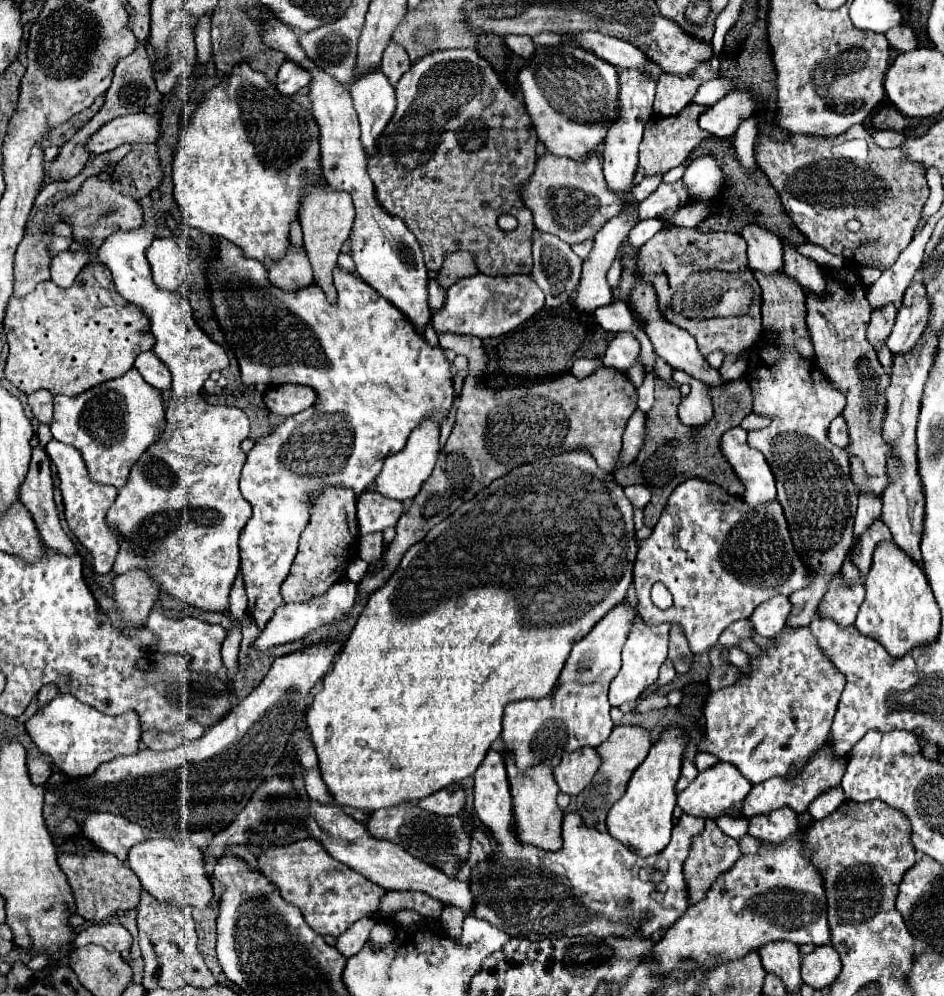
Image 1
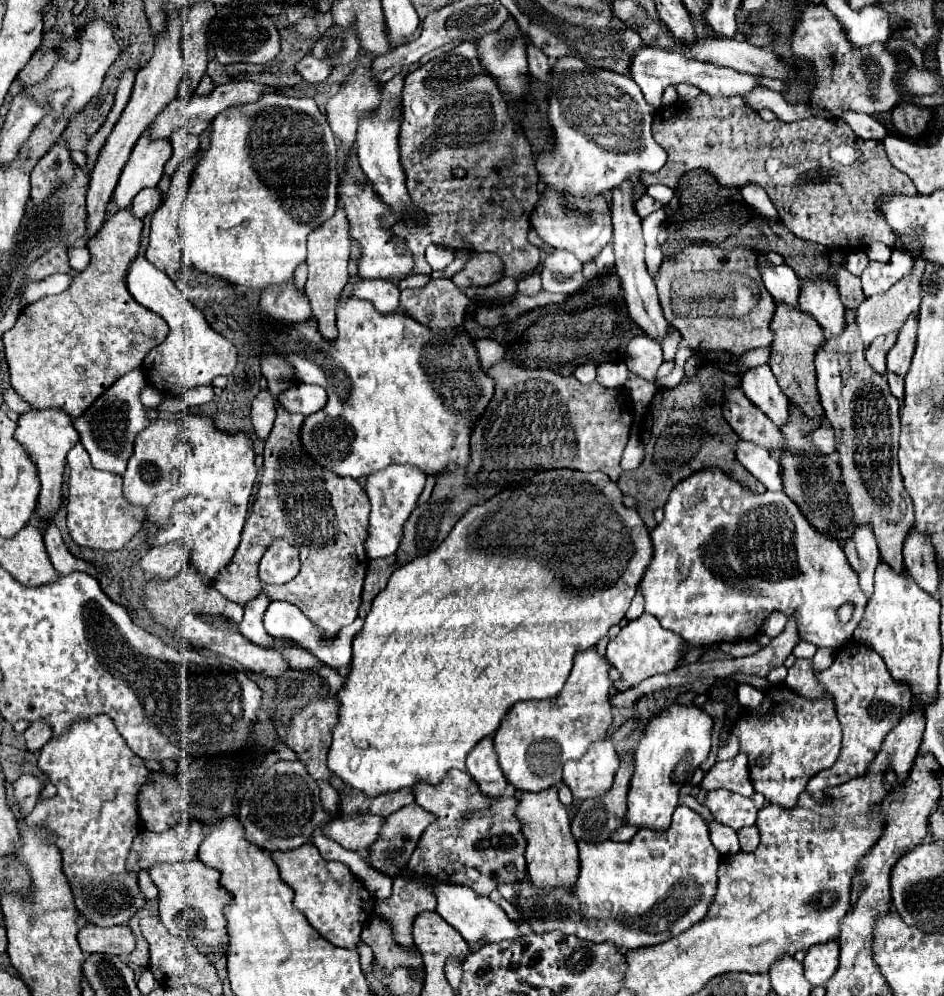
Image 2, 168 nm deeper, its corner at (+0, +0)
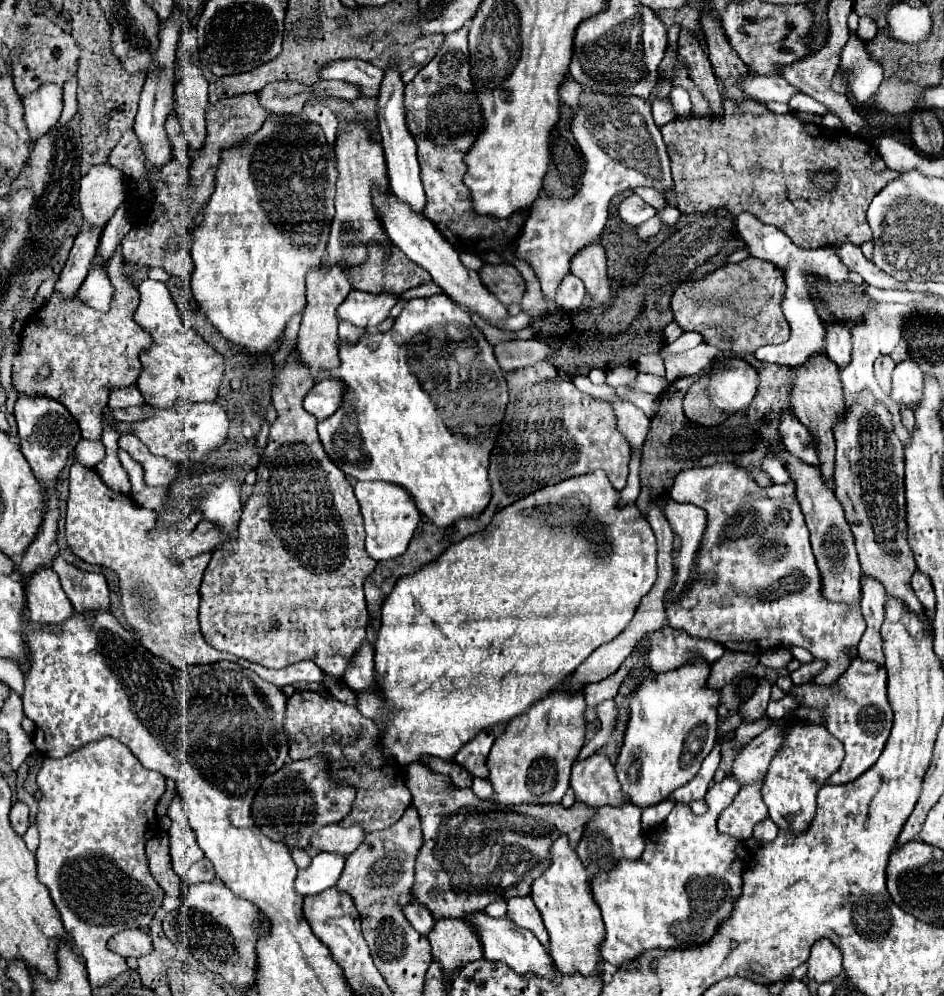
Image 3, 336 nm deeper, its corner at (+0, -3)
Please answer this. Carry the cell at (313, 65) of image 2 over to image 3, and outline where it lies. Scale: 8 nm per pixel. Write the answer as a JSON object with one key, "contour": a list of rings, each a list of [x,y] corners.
{"contour":[[[338,60],[338,64],[322,68],[320,76],[324,80],[344,80],[348,84],[354,84],[362,96],[378,98],[380,84],[384,80],[384,70],[364,60]]]}

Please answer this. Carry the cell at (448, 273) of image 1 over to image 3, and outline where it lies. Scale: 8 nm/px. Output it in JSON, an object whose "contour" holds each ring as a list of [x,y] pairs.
{"contour":[[[484,264],[480,268],[480,276],[482,276],[482,282],[486,282],[486,288],[504,306],[520,304],[526,290],[526,282],[512,264],[500,264],[500,266]]]}

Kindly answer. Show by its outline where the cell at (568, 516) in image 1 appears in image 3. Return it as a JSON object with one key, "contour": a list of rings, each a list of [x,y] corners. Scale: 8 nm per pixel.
{"contour":[[[594,470],[590,474],[582,474],[582,476],[574,476],[570,480],[564,480],[560,484],[554,484],[554,486],[546,486],[542,490],[536,490],[534,494],[510,504],[510,508],[502,508],[502,512],[498,512],[494,516],[494,520],[490,522],[490,526],[484,530],[484,532],[478,532],[474,536],[468,536],[466,540],[458,542],[458,544],[452,544],[434,564],[428,564],[426,568],[422,568],[422,572],[416,572],[414,576],[404,576],[396,586],[394,586],[394,592],[386,598],[386,602],[382,604],[382,626],[380,626],[380,632],[378,632],[378,640],[376,640],[376,646],[374,646],[374,664],[376,664],[376,672],[378,672],[378,682],[380,682],[380,692],[382,696],[386,698],[386,708],[388,708],[388,720],[384,724],[384,736],[380,738],[380,750],[386,754],[386,756],[392,756],[390,762],[398,764],[398,766],[406,766],[410,762],[420,762],[420,756],[422,754],[430,754],[430,756],[438,756],[438,758],[444,758],[444,760],[454,760],[454,754],[458,748],[462,748],[462,744],[470,742],[482,728],[492,728],[492,726],[498,726],[498,724],[506,724],[508,720],[512,720],[514,716],[526,712],[536,700],[548,696],[562,680],[566,680],[566,676],[570,676],[570,672],[574,672],[598,646],[614,640],[624,628],[626,624],[632,620],[638,604],[640,604],[640,598],[652,588],[656,580],[656,538],[654,538],[654,532],[648,524],[648,520],[640,514],[640,510],[636,508],[636,504],[624,504],[620,506],[620,492],[610,484],[606,472],[602,470]]]}

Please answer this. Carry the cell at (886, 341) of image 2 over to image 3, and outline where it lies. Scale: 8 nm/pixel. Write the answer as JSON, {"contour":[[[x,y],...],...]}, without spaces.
{"contour":[[[888,356],[878,358],[876,364],[874,364],[876,380],[880,382],[880,386],[882,386],[886,392],[890,390],[890,376],[892,376],[892,370],[894,370],[894,362],[892,362]]]}

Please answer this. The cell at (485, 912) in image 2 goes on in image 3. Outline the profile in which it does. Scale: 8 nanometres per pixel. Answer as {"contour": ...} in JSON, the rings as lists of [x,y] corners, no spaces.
{"contour":[[[476,912],[474,916],[466,916],[466,920],[472,920],[472,924],[478,928],[482,948],[484,948],[484,958],[502,960],[516,974],[536,974],[540,978],[548,976],[556,968],[550,952],[540,944],[540,940],[530,930],[516,926],[510,918],[506,918],[506,916],[504,918],[490,918],[484,912]]]}

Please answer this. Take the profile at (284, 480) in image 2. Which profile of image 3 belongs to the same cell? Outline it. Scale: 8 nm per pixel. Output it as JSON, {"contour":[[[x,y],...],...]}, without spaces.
{"contour":[[[290,354],[290,358],[286,360],[286,366],[276,372],[276,386],[272,390],[272,404],[278,412],[278,420],[276,424],[270,426],[270,436],[268,436],[268,444],[262,452],[260,464],[256,468],[256,484],[254,490],[250,494],[250,498],[244,502],[242,506],[242,516],[238,520],[238,534],[234,538],[230,538],[228,542],[220,544],[214,552],[212,552],[212,560],[208,564],[208,568],[204,570],[204,578],[200,584],[200,626],[202,626],[202,636],[206,638],[206,642],[222,652],[230,652],[234,656],[246,658],[248,662],[258,662],[266,668],[286,668],[286,666],[305,660],[312,660],[320,666],[320,670],[324,670],[324,674],[330,674],[336,680],[342,680],[346,668],[350,666],[356,650],[364,644],[366,640],[366,626],[368,626],[368,610],[366,610],[366,602],[364,602],[364,580],[368,578],[368,574],[376,568],[376,560],[372,560],[366,554],[364,548],[364,524],[362,524],[362,514],[358,508],[358,500],[354,496],[352,484],[348,482],[346,474],[328,458],[328,454],[324,452],[318,432],[316,432],[316,424],[318,420],[308,414],[302,406],[304,396],[310,392],[314,384],[310,384],[310,380],[306,380],[306,368],[302,368],[302,364],[298,364],[298,358],[294,354]]]}

